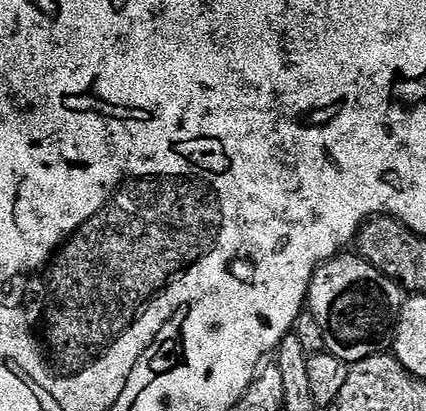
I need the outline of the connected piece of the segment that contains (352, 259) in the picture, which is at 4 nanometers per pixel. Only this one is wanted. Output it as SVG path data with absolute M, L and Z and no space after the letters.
M342 253L322 263L309 286L307 311L323 329L325 350L350 365L372 355L384 355L393 346L403 288L356 253Z

